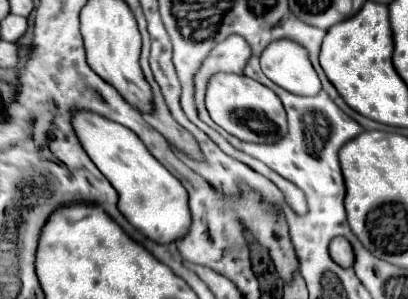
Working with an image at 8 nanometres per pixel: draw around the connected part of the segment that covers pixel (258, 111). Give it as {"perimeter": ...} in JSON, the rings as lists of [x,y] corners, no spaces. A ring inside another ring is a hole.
{"perimeter":[[[214,74],[206,86],[206,108],[220,128],[244,142],[272,144],[288,134],[286,112],[280,98],[270,88],[242,74]]]}

